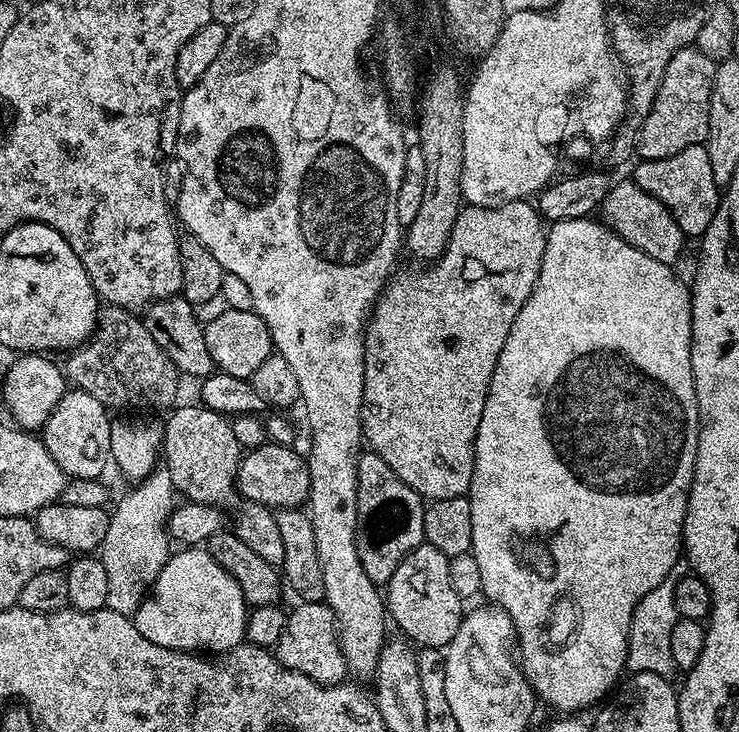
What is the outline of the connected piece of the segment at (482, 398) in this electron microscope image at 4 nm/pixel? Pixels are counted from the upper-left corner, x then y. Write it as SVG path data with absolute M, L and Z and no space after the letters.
M522 199L496 202L491 206L464 206L461 207L458 218L454 222L444 253L436 257L431 266L425 267L428 268L425 272L397 271L371 305L364 329L364 405L360 410L362 436L367 447L377 452L382 462L386 462L386 466L390 466L390 470L394 470L394 474L398 474L398 478L402 478L402 482L406 482L406 486L410 486L410 490L414 490L425 501L458 498L468 494L474 474L478 422L482 422L482 410L486 406L490 378L494 378L494 370L498 366L498 354L502 354L502 346L506 346L510 326L514 326L514 318L518 318L518 310L526 306L526 298L530 298L534 290L545 250L546 221L540 215L535 203Z

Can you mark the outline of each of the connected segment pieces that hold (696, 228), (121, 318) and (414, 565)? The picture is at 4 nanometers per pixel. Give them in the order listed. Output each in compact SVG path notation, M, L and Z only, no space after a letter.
M695 144L670 158L657 160L640 160L637 163L634 179L642 190L654 194L662 206L670 210L670 214L678 222L685 237L703 237L713 227L715 218L720 212L722 199L721 185L714 182L714 170L710 166L710 154L704 144Z
M111 306L101 307L92 339L87 340L78 348L71 349L66 359L68 361L63 361L62 371L67 383L75 386L79 391L98 398L98 402L102 402L109 410L115 410L115 408L164 408L163 410L168 410L177 403L176 391L180 388L180 380L182 381L181 373L177 372L174 362L170 362L162 346L154 342L154 334L150 334L143 319L135 311Z
M427 542L419 544L394 570L386 585L386 612L391 623L393 620L405 632L401 633L420 648L447 649L466 615L465 601L450 583L449 559Z

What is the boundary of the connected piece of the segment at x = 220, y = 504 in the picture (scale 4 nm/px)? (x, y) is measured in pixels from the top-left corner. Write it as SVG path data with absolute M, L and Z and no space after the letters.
M195 403L188 404L185 408L176 406L167 413L168 421L162 424L163 443L162 460L173 479L175 491L185 501L194 504L209 504L221 510L229 510L238 501L238 489L236 487L236 472L240 468L242 449L238 438L234 438L234 430L231 423L220 413L197 406Z

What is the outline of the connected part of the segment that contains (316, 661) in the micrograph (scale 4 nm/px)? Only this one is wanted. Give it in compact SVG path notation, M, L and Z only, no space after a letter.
M300 602L297 605L293 612L287 613L288 622L274 649L276 659L282 666L306 674L306 678L319 684L341 683L346 669L335 614L324 602Z

